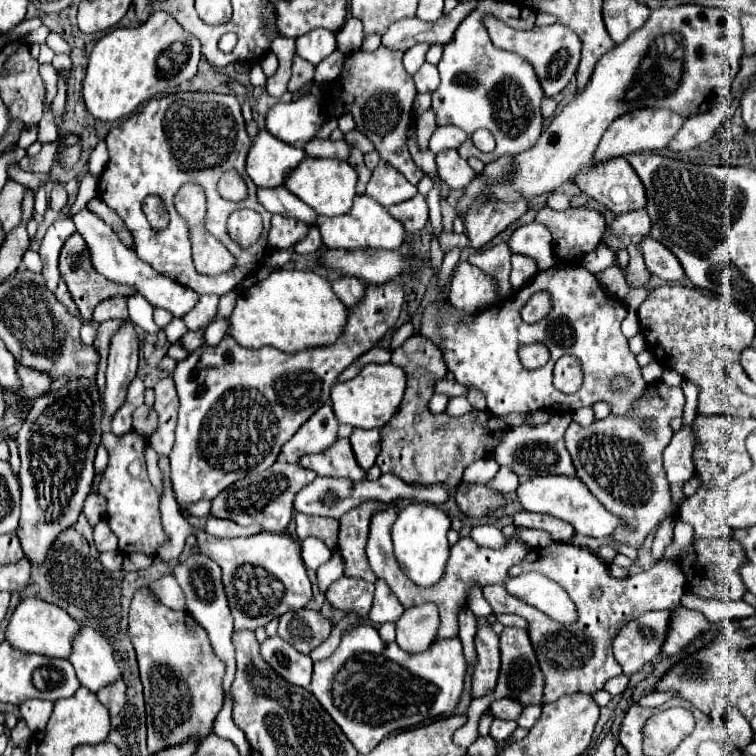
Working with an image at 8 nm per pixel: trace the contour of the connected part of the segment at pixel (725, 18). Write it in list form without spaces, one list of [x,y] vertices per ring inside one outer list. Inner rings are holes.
[[[680,5],[680,7],[658,7],[650,13],[646,25],[638,31],[634,31],[624,43],[616,45],[612,51],[600,57],[596,63],[594,75],[584,91],[580,91],[562,111],[552,119],[552,123],[542,131],[538,143],[520,153],[516,157],[518,175],[512,183],[496,183],[496,181],[484,181],[482,177],[476,177],[464,191],[464,197],[458,201],[460,215],[466,215],[470,209],[470,203],[474,197],[492,197],[500,201],[514,201],[518,197],[534,199],[542,193],[554,191],[562,183],[566,183],[572,175],[576,175],[582,167],[586,167],[592,161],[592,155],[598,147],[600,137],[610,127],[614,119],[618,119],[624,113],[650,107],[666,107],[684,119],[708,113],[712,111],[718,101],[726,95],[730,95],[730,85],[736,73],[740,71],[740,55],[742,55],[742,27],[740,23],[730,17],[722,9],[710,9],[710,7],[698,7],[698,5]]]

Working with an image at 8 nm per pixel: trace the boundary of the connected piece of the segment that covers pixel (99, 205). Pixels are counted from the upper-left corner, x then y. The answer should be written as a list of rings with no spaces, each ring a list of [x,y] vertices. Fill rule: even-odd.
[[[92,199],[92,201],[88,203],[88,209],[94,211],[96,215],[100,215],[100,217],[118,233],[118,237],[120,237],[120,241],[122,241],[124,245],[132,245],[132,237],[130,237],[126,225],[122,223],[122,219],[120,219],[106,203],[102,203],[102,199]]]

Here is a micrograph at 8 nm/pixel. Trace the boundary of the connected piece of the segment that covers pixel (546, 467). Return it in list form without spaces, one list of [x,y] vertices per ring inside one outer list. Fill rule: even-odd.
[[[554,413],[548,423],[530,427],[520,425],[512,427],[506,433],[506,439],[500,439],[498,447],[494,447],[492,457],[498,465],[510,467],[516,475],[522,477],[536,477],[536,475],[576,475],[572,459],[564,447],[564,431],[570,425],[570,413]]]

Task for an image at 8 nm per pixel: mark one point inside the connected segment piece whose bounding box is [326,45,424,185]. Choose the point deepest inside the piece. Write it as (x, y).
(374, 88)

